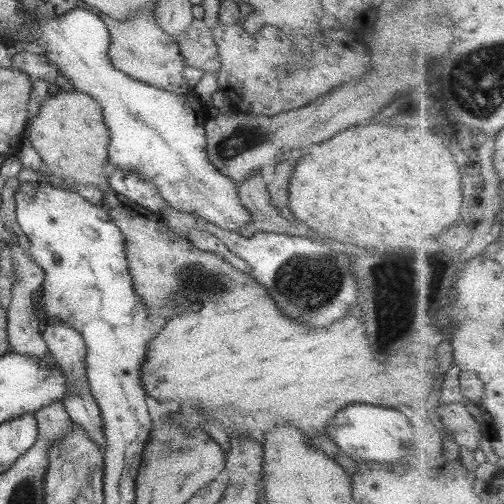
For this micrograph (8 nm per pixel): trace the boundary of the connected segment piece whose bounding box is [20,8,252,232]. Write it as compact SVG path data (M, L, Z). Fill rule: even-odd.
M72 8L66 13L50 19L37 19L27 23L20 32L25 48L40 54L58 73L66 78L75 92L88 94L100 106L109 133L107 147L109 169L136 172L145 182L150 182L159 198L173 210L192 214L217 228L238 232L244 224L252 221L249 211L240 203L236 186L223 176L206 157L206 136L204 124L212 108L207 100L198 97L192 90L175 94L136 81L117 70L107 58L109 33L103 19L89 10Z

